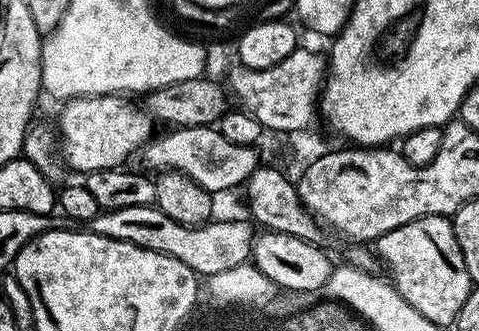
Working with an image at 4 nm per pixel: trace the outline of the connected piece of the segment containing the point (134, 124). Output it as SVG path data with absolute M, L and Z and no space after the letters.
M94 94L92 98L72 98L62 103L63 111L59 114L57 141L61 147L61 157L68 167L82 172L101 168L122 167L131 153L142 151L153 137L153 119L142 105L134 106L132 99L117 94Z

